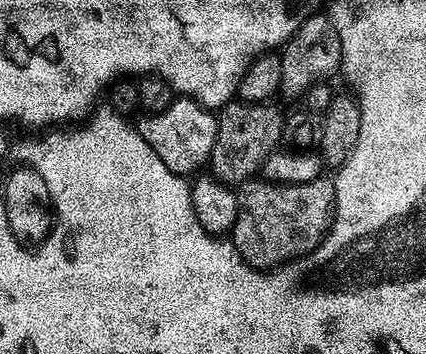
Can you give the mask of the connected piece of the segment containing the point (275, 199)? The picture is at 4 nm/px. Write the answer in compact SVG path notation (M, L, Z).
M320 176L309 183L287 183L285 186L278 182L250 180L240 183L236 191L237 219L231 231L233 247L243 256L243 260L255 270L272 271L281 268L284 262L292 258L304 259L313 253L329 233L329 225L333 223L337 205L337 187L325 176Z

